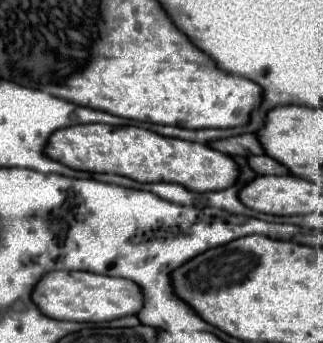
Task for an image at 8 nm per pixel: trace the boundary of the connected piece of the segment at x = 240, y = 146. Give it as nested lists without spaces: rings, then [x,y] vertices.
[[[251,133],[237,135],[237,137],[227,137],[227,139],[217,139],[217,141],[211,141],[209,147],[215,149],[215,151],[221,151],[225,155],[231,155],[231,157],[235,157],[235,155],[249,157],[249,155],[265,153],[257,135],[251,135]]]

